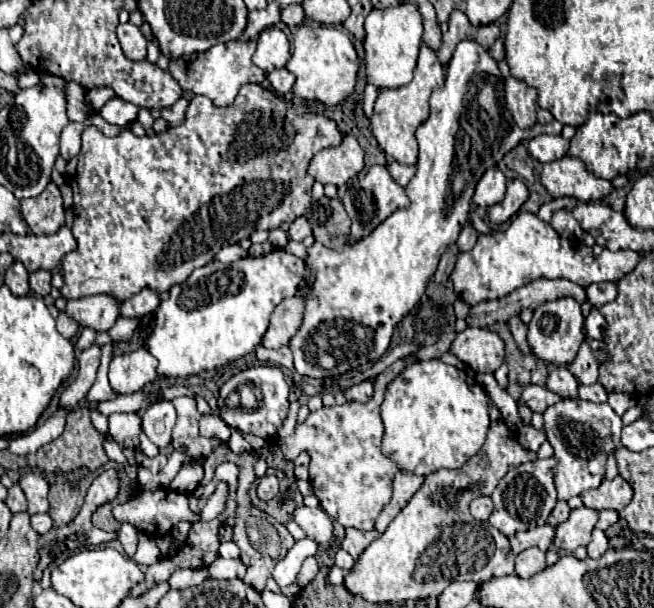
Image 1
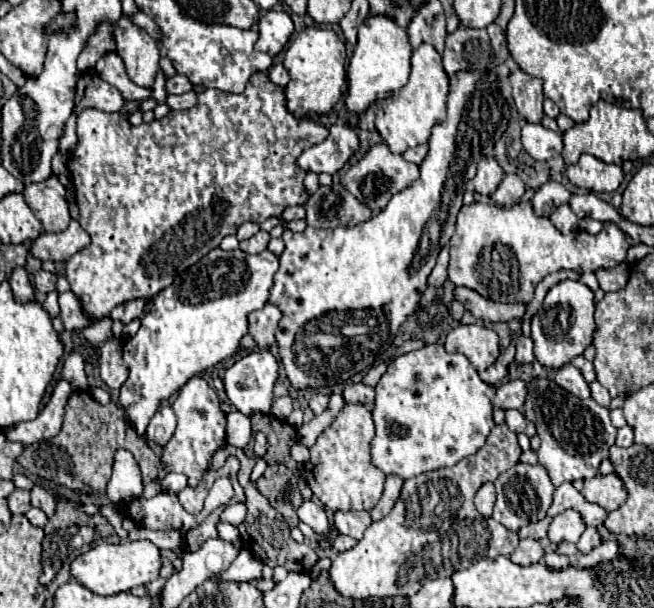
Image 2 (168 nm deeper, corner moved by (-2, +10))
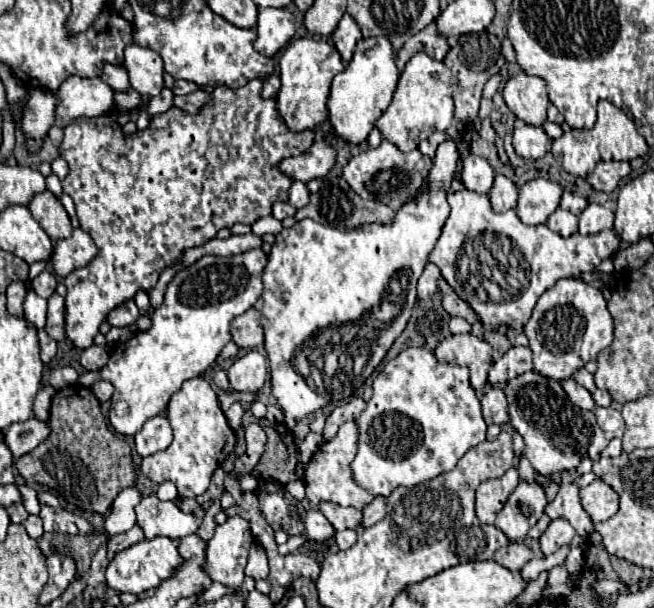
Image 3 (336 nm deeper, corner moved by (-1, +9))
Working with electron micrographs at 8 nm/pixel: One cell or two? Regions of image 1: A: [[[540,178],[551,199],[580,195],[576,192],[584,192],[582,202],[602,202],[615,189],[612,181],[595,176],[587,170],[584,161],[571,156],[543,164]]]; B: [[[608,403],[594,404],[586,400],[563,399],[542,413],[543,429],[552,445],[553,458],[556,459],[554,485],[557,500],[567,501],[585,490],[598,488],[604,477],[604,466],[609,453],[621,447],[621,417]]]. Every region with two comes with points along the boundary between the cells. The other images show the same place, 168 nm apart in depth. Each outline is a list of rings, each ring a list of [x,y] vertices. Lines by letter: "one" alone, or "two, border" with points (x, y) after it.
A: one
B: one

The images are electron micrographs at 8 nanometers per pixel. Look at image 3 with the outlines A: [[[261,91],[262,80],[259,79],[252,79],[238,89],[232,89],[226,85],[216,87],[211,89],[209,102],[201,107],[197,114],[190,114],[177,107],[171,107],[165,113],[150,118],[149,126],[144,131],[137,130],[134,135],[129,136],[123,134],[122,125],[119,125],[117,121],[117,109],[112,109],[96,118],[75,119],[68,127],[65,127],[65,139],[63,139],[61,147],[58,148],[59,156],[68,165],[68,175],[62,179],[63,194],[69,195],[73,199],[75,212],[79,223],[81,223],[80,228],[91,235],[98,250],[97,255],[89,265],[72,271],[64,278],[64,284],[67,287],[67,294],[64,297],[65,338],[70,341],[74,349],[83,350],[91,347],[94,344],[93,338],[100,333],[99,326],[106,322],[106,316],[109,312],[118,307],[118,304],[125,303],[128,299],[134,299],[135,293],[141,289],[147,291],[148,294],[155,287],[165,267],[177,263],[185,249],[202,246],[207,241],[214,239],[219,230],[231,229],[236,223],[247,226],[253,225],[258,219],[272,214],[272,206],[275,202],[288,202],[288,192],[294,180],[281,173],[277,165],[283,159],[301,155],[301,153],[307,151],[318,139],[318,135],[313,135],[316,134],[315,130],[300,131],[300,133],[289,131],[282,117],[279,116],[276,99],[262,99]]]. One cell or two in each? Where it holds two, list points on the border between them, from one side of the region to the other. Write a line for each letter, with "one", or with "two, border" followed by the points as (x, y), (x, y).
A: one

